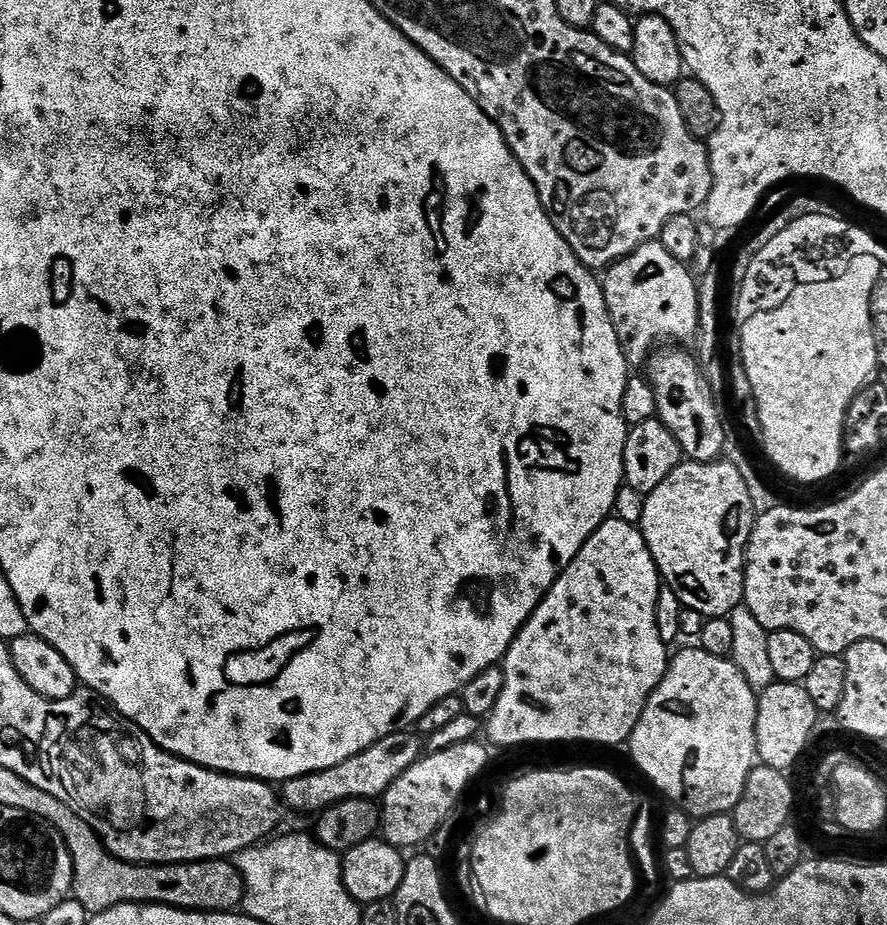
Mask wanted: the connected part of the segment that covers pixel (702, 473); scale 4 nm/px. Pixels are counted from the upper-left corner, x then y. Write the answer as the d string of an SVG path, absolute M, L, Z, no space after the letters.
M728 458L711 460L708 464L688 460L678 465L658 490L645 495L642 522L638 527L646 538L661 581L674 590L681 605L687 611L689 608L697 612L700 618L728 618L735 608L741 607L744 598L744 562L756 518L747 484L735 463Z

